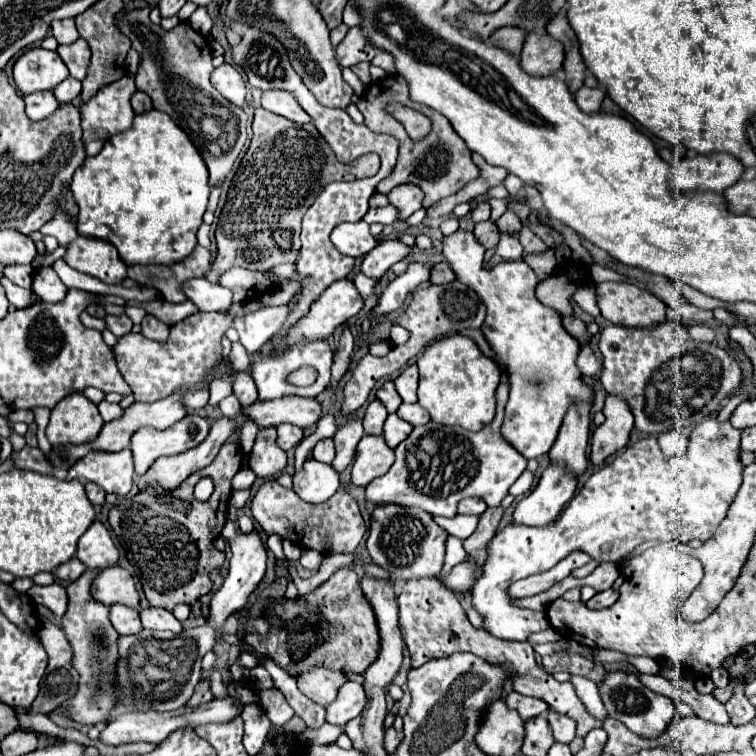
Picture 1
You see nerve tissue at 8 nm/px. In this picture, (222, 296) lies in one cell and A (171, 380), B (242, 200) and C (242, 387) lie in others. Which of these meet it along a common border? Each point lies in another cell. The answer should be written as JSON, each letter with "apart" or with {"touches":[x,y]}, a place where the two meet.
{"A":{"touches":[217,310]},"B":{"touches":[210,281]},"C":"apart"}

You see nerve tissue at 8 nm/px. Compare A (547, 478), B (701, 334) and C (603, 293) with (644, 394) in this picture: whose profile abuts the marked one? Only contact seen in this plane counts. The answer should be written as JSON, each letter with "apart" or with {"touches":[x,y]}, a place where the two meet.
{"A":"apart","B":{"touches":[694,339]},"C":{"touches":[635,327]}}

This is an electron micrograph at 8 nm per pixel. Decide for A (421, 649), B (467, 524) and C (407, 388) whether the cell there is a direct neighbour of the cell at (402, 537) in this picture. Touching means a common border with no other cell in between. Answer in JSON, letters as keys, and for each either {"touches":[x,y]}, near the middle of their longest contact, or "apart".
{"A":{"touches":[420,577]},"B":{"touches":[439,525]},"C":"apart"}

